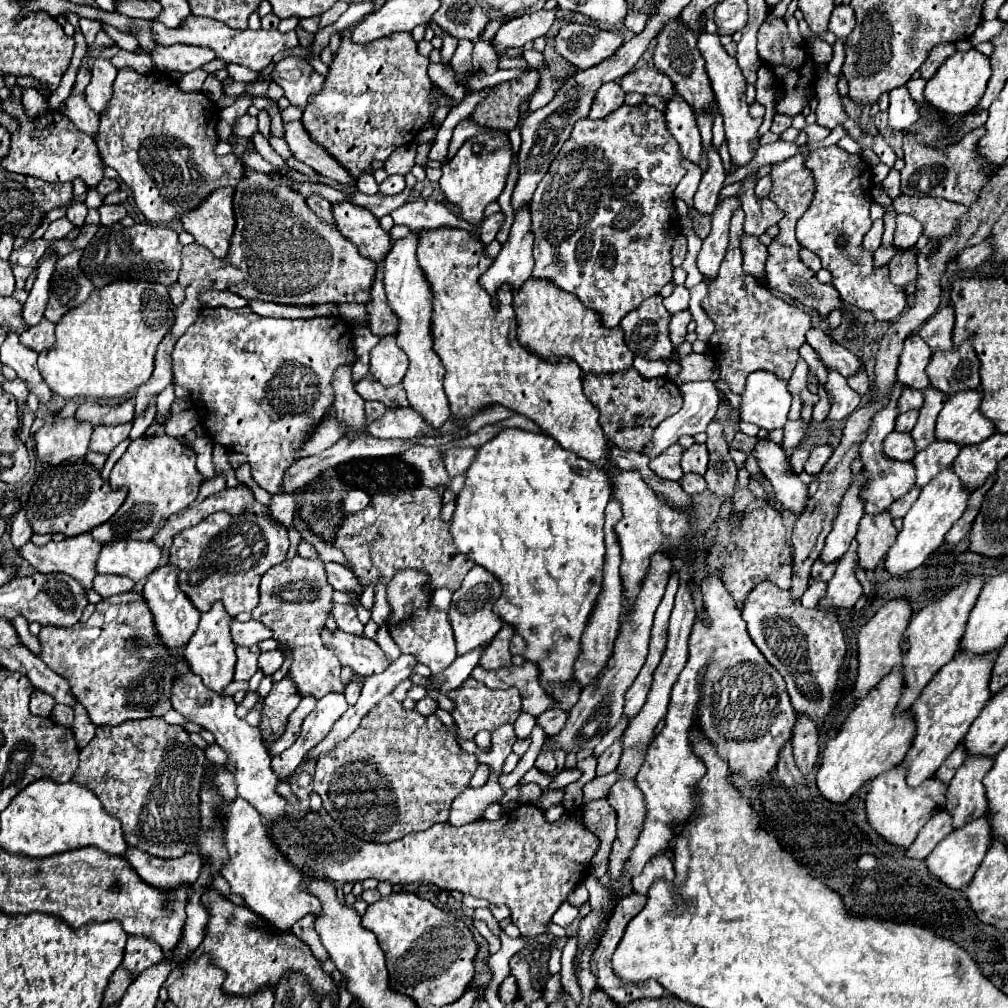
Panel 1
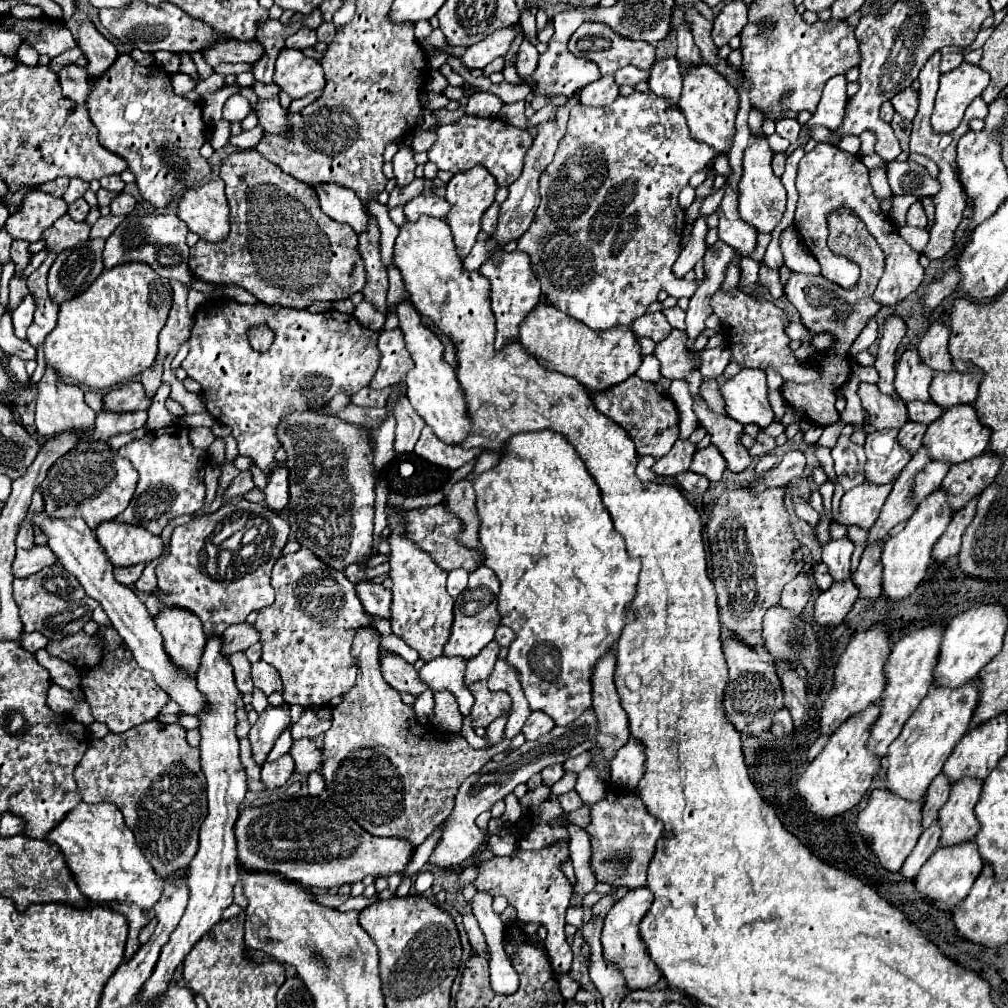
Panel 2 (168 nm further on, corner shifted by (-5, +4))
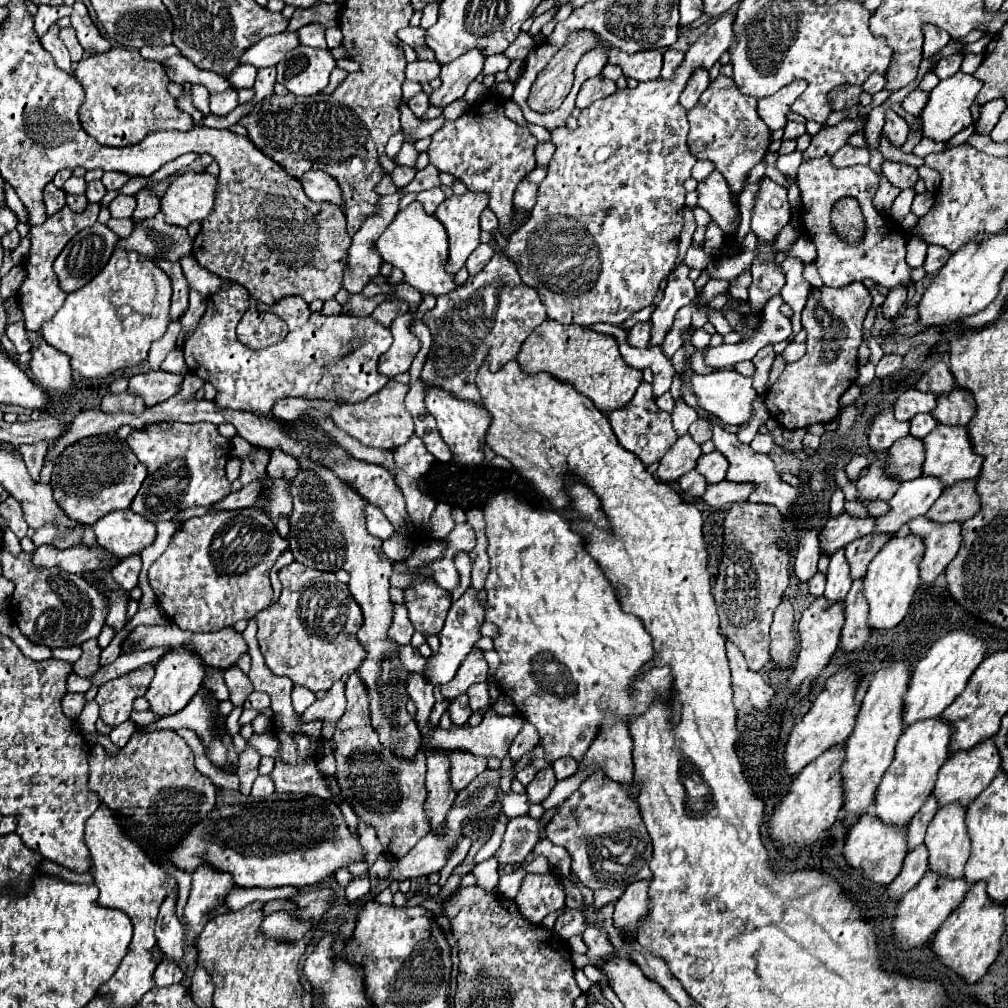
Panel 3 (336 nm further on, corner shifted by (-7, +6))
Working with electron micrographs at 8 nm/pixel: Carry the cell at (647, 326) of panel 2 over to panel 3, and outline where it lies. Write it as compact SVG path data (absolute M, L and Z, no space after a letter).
M637 322L631 330L629 330L629 340L633 346L637 348L647 348L651 342L651 322Z

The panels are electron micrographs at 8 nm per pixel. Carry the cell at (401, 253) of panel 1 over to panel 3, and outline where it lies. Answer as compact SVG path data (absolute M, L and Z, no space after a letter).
M427 386L425 388L425 408L433 414L437 420L437 428L441 432L441 438L449 444L449 448L455 454L457 464L469 464L469 466L479 466L483 464L483 442L485 442L485 432L491 424L489 412L471 400L461 400L453 396L449 390L443 390L439 386Z

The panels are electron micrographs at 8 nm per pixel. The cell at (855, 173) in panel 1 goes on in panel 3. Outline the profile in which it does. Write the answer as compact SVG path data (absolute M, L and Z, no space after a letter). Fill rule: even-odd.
M821 156L815 160L805 160L799 166L797 184L801 190L801 228L807 234L807 238L817 246L815 264L819 268L819 274L825 286L839 288L865 278L885 286L887 290L911 284L913 268L905 260L907 234L893 218L879 214L879 210L873 206L873 196L879 186L879 176L869 166L837 168L831 164L831 156ZM841 196L857 198L867 222L867 238L863 238L863 242L857 246L843 244L843 240L835 236L829 224L831 206Z

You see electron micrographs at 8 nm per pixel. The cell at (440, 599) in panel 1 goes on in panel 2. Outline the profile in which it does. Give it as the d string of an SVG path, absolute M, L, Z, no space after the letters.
M453 570L453 572L449 572L449 578L447 578L447 592L455 598L455 596L459 596L461 594L461 590L467 586L467 572L465 570Z

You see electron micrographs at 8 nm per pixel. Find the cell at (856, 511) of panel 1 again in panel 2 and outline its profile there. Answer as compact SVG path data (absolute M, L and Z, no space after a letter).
M849 538L831 540L823 548L823 562L829 568L833 582L845 582L851 578L851 554L853 554L853 542Z

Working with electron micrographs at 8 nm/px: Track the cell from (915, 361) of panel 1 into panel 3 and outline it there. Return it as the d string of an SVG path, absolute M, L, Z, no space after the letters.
M907 386L899 392L893 412L897 420L911 420L919 412L931 412L935 408L935 394L933 392L921 392L915 386Z

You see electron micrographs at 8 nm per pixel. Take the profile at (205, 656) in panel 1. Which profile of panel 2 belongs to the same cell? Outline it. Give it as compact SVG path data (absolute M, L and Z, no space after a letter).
M221 636L209 638L201 666L197 672L197 686L205 698L209 698L209 710L205 714L197 714L199 718L199 732L201 732L201 770L207 778L207 800L209 800L209 814L201 824L199 830L199 850L189 866L189 904L177 928L173 930L169 942L163 946L159 962L155 966L153 976L145 982L137 1002L157 1004L175 972L175 968L185 960L191 948L199 942L199 938L209 932L219 920L223 910L233 904L233 886L239 880L239 866L237 866L237 846L233 826L239 816L239 804L247 792L247 774L245 766L239 760L239 740L235 736L235 698L239 690L235 686L233 668L227 656L221 654Z

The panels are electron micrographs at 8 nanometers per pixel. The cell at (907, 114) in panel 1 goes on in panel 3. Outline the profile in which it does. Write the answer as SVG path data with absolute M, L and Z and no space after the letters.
M915 88L905 100L903 100L903 108L909 112L909 114L913 114L913 116L919 116L921 114L921 110L925 108L925 104L927 104L927 100L929 100L929 94L927 92L923 92L923 90L919 90L919 88Z

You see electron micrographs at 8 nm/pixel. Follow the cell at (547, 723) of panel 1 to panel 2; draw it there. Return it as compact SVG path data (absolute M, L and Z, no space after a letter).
M531 712L521 732L525 734L525 740L537 740L539 736L547 734L553 726L555 724L553 724L553 720L549 716L545 718L545 714L541 714L541 712Z

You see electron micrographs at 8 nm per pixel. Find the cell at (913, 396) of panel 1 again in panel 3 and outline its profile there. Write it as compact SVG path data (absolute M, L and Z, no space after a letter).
M921 412L911 420L911 434L917 438L925 438L933 428L937 426L937 420L929 412Z

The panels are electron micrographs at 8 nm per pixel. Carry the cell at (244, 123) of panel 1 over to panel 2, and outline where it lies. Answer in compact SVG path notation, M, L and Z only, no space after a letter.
M233 96L223 106L223 118L227 122L241 122L249 114L249 108L251 108L251 104L245 96Z

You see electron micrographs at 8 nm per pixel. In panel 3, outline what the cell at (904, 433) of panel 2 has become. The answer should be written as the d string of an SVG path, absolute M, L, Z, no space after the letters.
M907 434L889 448L887 472L899 480L911 480L921 474L923 454L925 454L923 440Z

